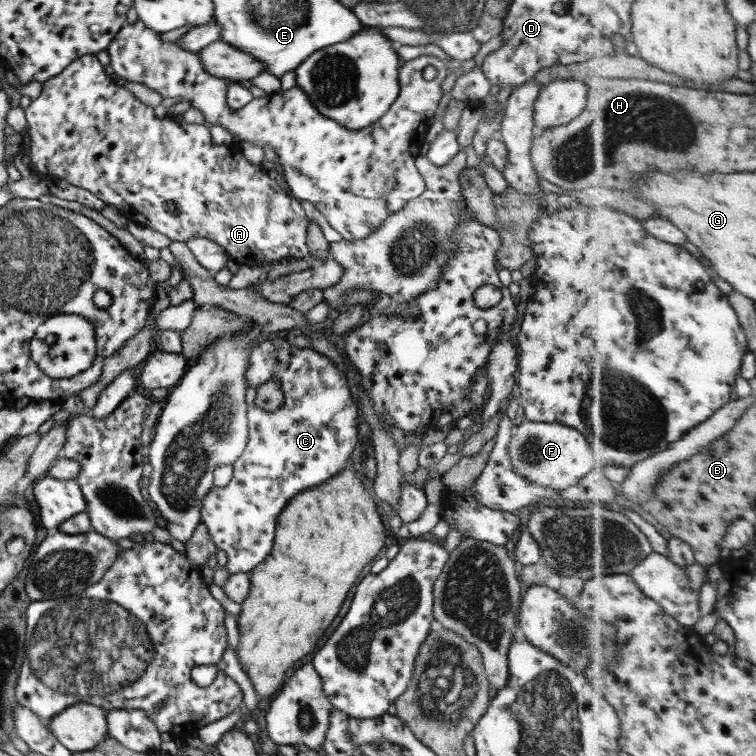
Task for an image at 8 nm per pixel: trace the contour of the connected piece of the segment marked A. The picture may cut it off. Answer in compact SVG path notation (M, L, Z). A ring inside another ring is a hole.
M85 54L70 62L59 74L52 76L45 82L41 83L40 94L35 99L30 100L30 104L23 110L26 120L22 150L29 155L31 161L31 172L33 176L37 176L39 180L61 179L69 182L76 187L81 187L95 195L104 205L116 207L117 210L123 208L131 214L131 217L139 224L150 230L155 230L159 234L167 236L171 241L185 243L189 238L207 238L221 246L226 254L238 265L259 266L263 264L273 263L274 261L285 259L301 259L308 256L306 248L306 229L311 222L304 211L301 209L300 201L286 195L281 186L277 184L275 179L267 175L267 167L254 165L247 162L247 159L239 150L231 149L228 145L216 144L211 140L209 130L205 124L184 123L179 119L173 118L157 118L153 115L153 109L149 105L142 104L135 96L124 87L119 87L113 82L103 66L94 57L93 54ZM165 200L171 200L178 210L177 215L165 212Z

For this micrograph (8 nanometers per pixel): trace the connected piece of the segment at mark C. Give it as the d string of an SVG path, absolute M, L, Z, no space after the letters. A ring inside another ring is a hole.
M274 337L272 340L269 340L269 342L261 342L258 347L250 353L250 358L247 362L247 370L245 370L245 379L247 379L247 382L245 382L247 383L247 392L245 392L245 405L247 405L247 414L245 414L245 417L247 417L247 444L245 444L245 448L243 448L239 458L231 464L232 477L227 483L227 486L223 486L223 488L215 488L213 486L209 490L209 493L201 498L201 508L199 512L199 520L205 525L205 529L207 529L207 533L209 533L209 537L211 537L215 548L226 552L225 567L227 572L231 574L238 572L248 573L265 559L267 553L272 549L277 517L283 508L285 508L285 505L297 494L314 488L315 486L320 486L320 484L329 480L333 474L339 473L341 468L345 468L345 464L350 460L349 456L351 456L351 452L353 452L353 448L355 448L355 444L357 444L357 435L359 435L356 428L357 401L355 400L350 380L340 372L329 358L318 354L309 347L295 348L295 346L289 344L285 338ZM271 378L275 378L275 380L279 382L279 388L281 388L283 394L283 403L281 403L281 408L277 410L266 411L255 405L255 392L257 386L261 385L265 380L271 380Z

